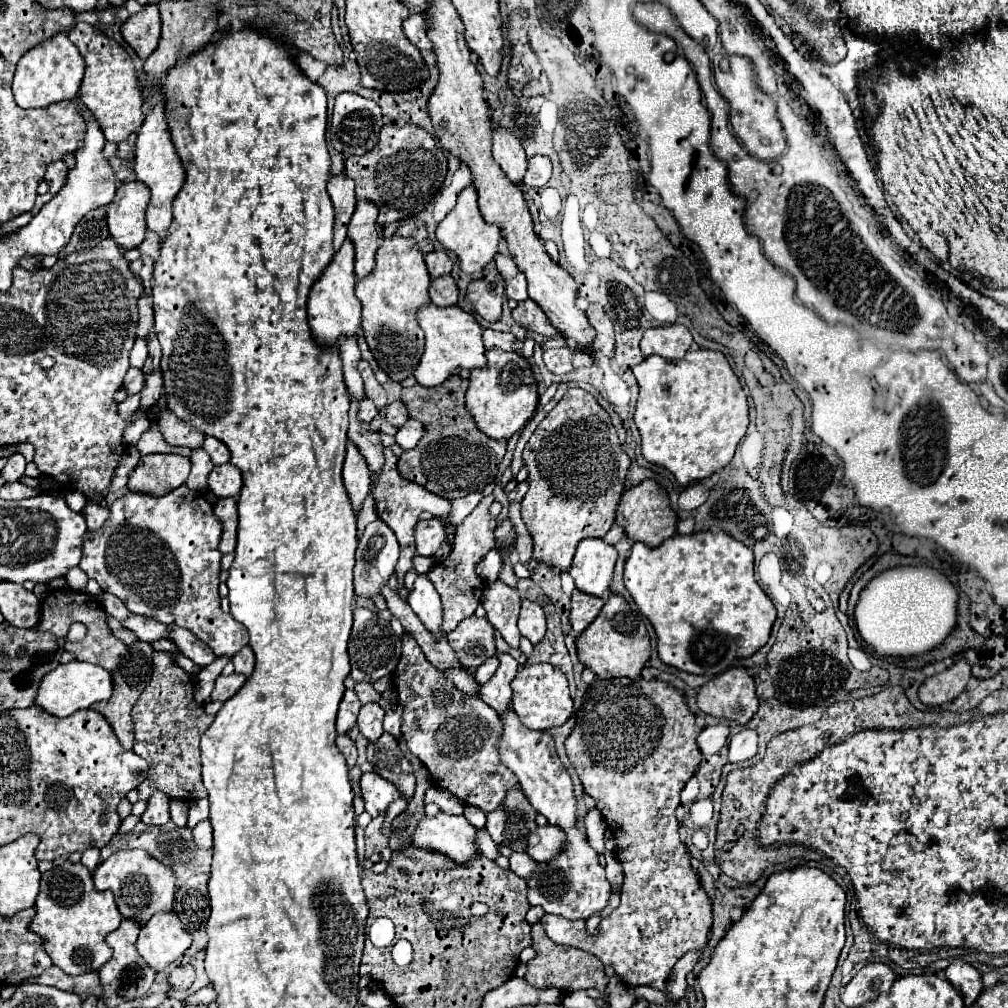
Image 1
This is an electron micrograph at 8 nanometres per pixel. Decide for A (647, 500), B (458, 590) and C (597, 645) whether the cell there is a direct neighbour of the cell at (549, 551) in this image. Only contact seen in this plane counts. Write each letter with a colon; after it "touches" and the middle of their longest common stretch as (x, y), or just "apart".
A: touches (617, 505)
B: apart
C: apart

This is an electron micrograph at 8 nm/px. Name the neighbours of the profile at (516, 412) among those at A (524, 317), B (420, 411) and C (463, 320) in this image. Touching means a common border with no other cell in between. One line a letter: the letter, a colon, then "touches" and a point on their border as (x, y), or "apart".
A: apart
B: touches (475, 420)
C: touches (485, 361)

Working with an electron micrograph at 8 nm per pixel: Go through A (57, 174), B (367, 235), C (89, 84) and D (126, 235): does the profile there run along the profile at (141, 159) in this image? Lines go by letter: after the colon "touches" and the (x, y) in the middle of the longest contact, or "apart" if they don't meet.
A: apart
B: apart
C: touches (142, 122)
D: touches (148, 200)

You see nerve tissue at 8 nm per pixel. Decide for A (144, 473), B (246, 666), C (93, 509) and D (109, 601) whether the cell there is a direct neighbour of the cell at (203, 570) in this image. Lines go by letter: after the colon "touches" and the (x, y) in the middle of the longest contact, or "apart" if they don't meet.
A: touches (152, 494)
B: touches (239, 649)
C: touches (103, 523)
D: touches (120, 599)

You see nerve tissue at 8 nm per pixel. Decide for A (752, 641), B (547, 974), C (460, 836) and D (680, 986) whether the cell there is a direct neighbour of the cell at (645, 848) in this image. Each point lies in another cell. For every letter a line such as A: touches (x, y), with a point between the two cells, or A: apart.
A: apart
B: touches (570, 945)
C: apart
D: touches (675, 963)

